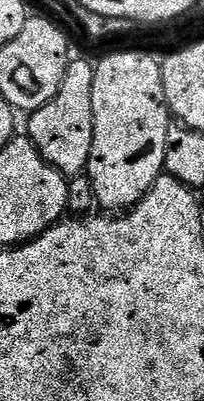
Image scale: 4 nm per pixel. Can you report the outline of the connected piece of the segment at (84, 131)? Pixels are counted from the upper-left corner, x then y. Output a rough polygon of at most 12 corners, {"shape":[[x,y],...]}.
{"shape":[[74,57],[28,115],[27,136],[61,174],[86,173],[94,63]]}

